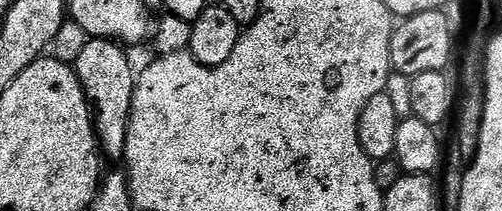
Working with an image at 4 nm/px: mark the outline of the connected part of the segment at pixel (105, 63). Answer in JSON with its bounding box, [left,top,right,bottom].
[74,37,137,163]

